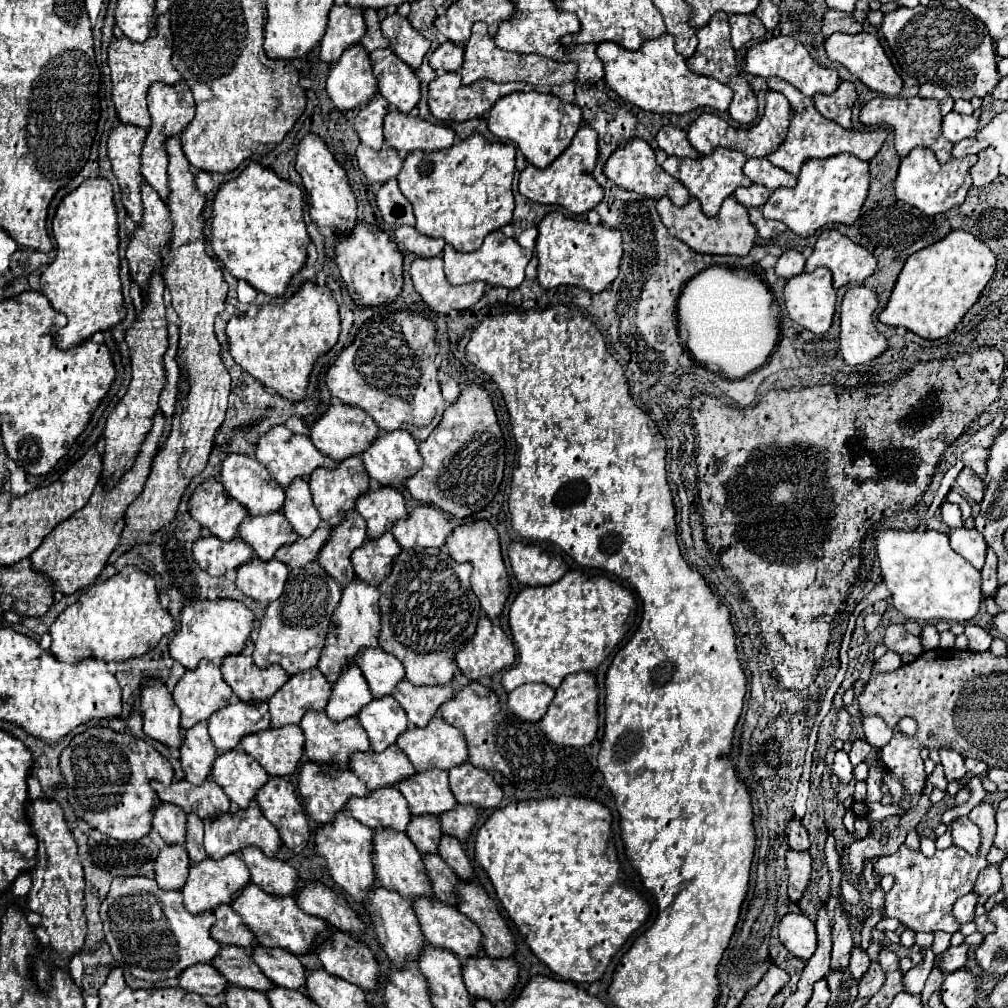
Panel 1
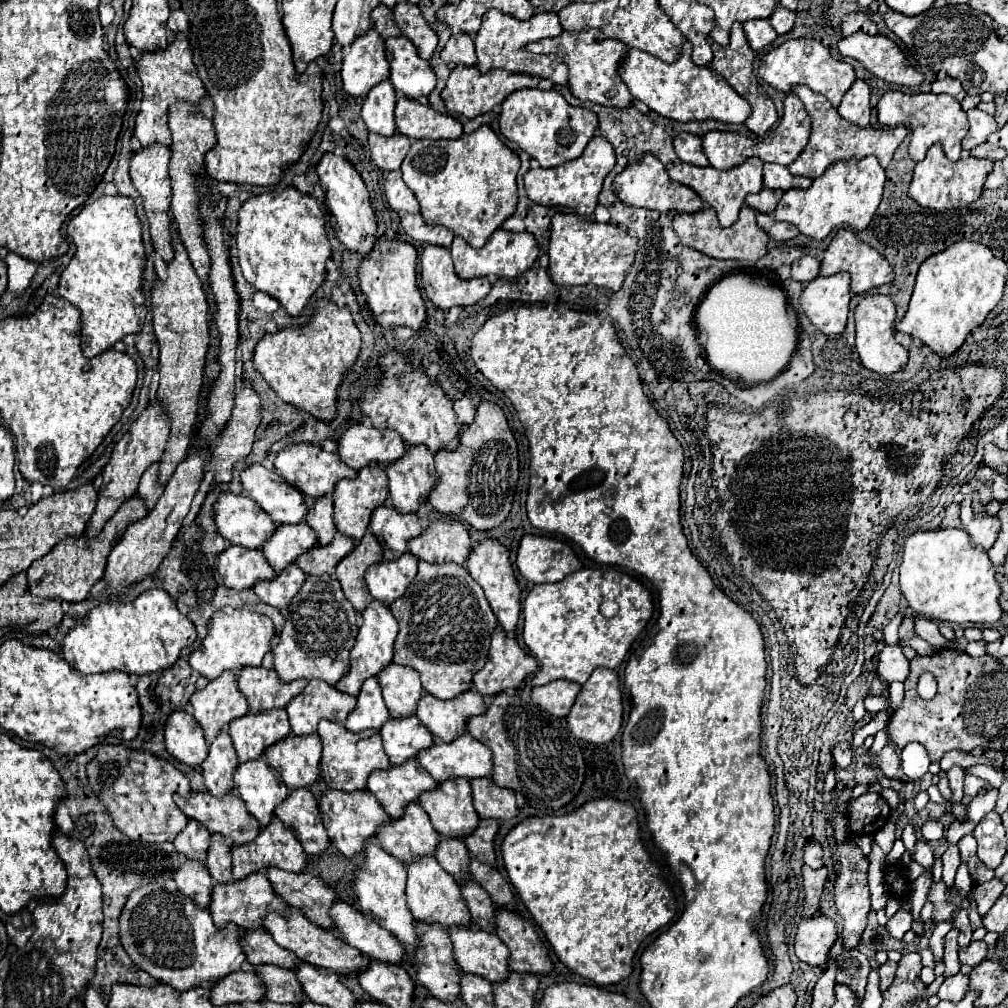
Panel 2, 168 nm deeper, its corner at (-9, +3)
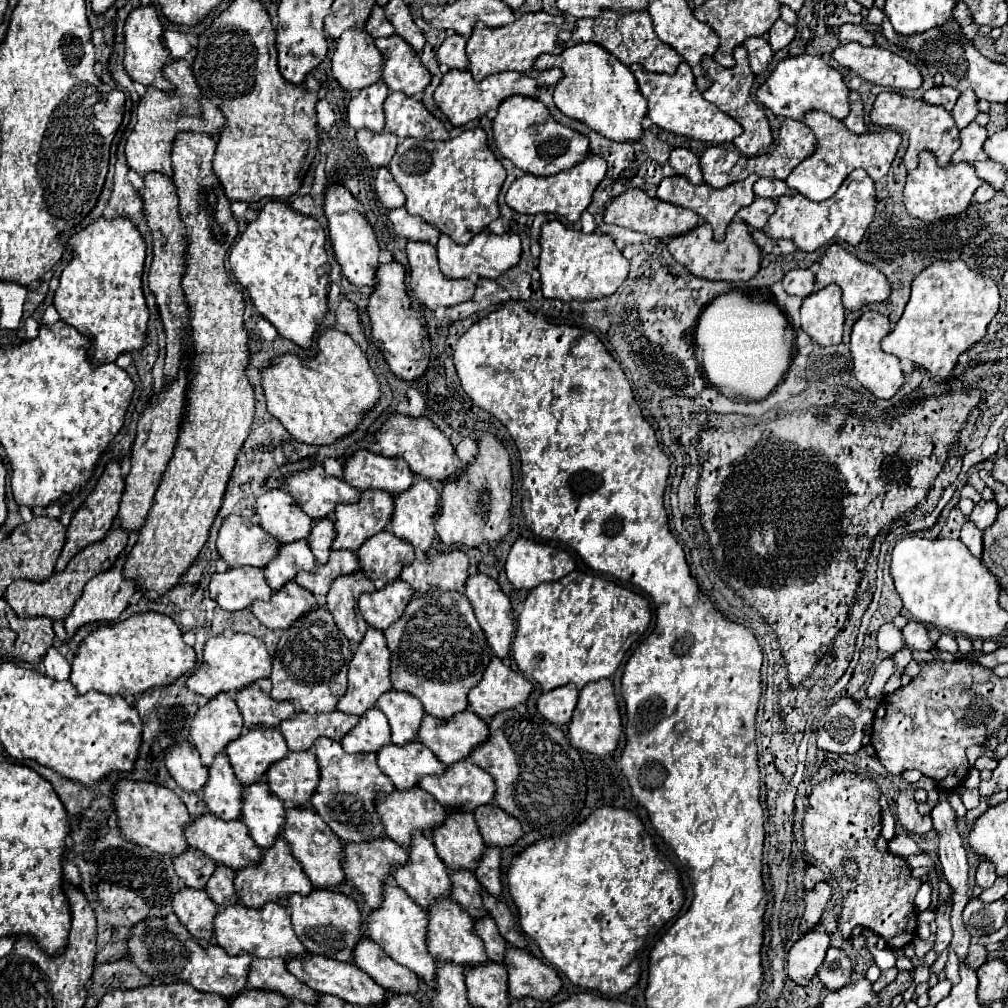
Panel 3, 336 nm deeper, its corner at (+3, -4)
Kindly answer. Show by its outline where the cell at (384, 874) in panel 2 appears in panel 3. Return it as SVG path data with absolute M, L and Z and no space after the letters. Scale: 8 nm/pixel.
M384 884L380 906L370 912L370 918L366 922L368 936L398 964L408 966L412 972L416 972L428 986L434 986L434 958L426 950L426 912L410 900L410 896L400 890L398 886Z

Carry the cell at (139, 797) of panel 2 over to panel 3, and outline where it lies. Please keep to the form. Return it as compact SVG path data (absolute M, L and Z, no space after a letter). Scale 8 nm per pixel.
M120 778L112 792L112 806L118 816L118 830L122 838L138 846L150 848L160 854L180 854L188 844L184 838L184 824L190 822L190 814L184 802L158 782L142 782Z

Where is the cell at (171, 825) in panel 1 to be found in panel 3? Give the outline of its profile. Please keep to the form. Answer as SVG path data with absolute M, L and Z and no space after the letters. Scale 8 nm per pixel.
M186 848L182 854L172 858L174 862L174 870L180 876L180 880L186 886L204 890L208 878L212 876L216 864L212 860L206 860L206 856L202 854L202 850L194 850L194 848Z

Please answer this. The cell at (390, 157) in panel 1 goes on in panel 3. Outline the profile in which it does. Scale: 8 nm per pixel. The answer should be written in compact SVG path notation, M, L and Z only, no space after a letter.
M360 130L356 132L356 138L358 138L358 146L364 150L366 154L366 160L376 166L376 168L382 168L382 166L388 166L394 152L396 152L396 146L398 146L398 138L390 132L380 132L380 134L372 134L368 130Z

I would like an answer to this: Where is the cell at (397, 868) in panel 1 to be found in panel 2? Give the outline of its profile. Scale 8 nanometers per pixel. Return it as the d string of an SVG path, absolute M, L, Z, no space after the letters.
M422 857L414 863L406 865L408 871L408 907L416 921L420 923L438 923L442 927L468 927L472 923L470 911L464 903L464 897L460 893L460 885L454 881L452 875L442 871L438 867L438 861L434 857Z

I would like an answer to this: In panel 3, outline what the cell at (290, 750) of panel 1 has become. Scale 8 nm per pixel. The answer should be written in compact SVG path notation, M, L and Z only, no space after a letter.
M290 752L282 762L274 762L266 772L270 790L282 798L286 806L302 806L310 800L318 786L320 770L316 756L306 752Z

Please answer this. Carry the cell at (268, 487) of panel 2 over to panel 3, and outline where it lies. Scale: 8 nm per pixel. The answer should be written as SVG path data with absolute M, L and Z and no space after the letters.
M282 488L268 490L266 494L258 496L254 504L260 526L278 538L280 544L296 542L310 534L312 518L298 508L300 506L294 502L294 498Z

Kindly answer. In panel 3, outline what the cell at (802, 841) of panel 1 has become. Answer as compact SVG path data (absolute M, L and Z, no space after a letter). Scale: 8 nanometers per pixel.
M816 866L806 868L806 872L804 872L804 886L806 888L812 888L816 882L824 882L824 880L826 880L826 876L820 868L816 868Z

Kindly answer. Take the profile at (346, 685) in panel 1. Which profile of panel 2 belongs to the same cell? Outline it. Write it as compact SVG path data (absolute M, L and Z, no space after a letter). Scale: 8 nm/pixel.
M366 679L358 695L358 707L348 715L344 725L352 733L360 733L366 729L378 731L388 719L390 719L390 713L386 711L378 679Z

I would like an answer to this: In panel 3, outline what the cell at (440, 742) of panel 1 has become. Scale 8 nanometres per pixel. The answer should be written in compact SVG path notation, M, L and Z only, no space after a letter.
M468 758L446 766L446 774L422 778L418 786L430 792L444 808L472 812L480 804L490 804L494 798L494 780Z

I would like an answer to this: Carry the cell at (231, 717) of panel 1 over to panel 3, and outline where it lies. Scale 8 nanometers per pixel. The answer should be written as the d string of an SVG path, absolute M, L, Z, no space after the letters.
M258 726L230 742L226 754L240 784L252 784L264 776L272 762L288 754L288 746L278 726Z

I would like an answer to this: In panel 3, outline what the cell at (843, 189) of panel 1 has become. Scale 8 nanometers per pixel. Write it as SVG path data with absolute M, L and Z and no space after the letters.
M858 168L842 182L840 190L828 200L814 202L802 194L778 198L776 212L768 218L768 224L766 224L768 230L764 230L764 232L770 238L792 240L804 252L814 252L816 248L820 248L832 240L844 240L844 242L856 246L860 242L860 238L864 236L868 224L872 222L874 210L876 210L874 182L862 168Z

